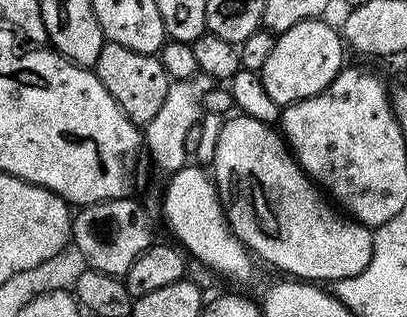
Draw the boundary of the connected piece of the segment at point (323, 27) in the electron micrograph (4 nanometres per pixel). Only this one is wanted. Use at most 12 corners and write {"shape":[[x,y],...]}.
{"shape":[[320,18],[275,37],[259,74],[280,106],[328,91],[345,67]]}

